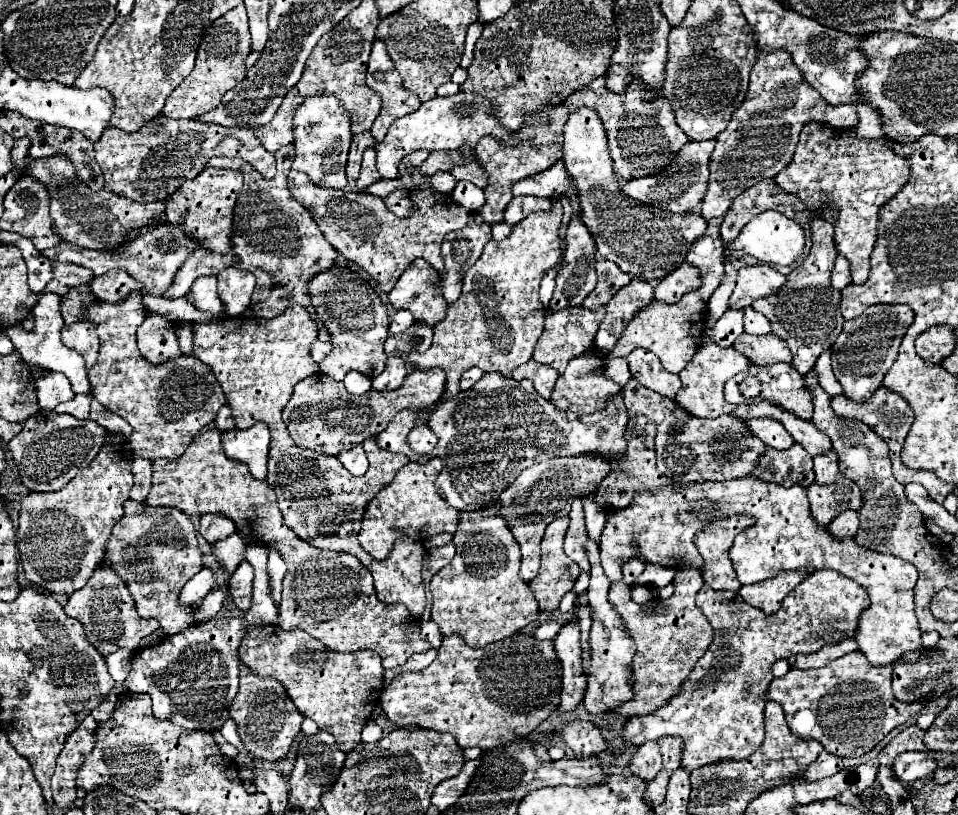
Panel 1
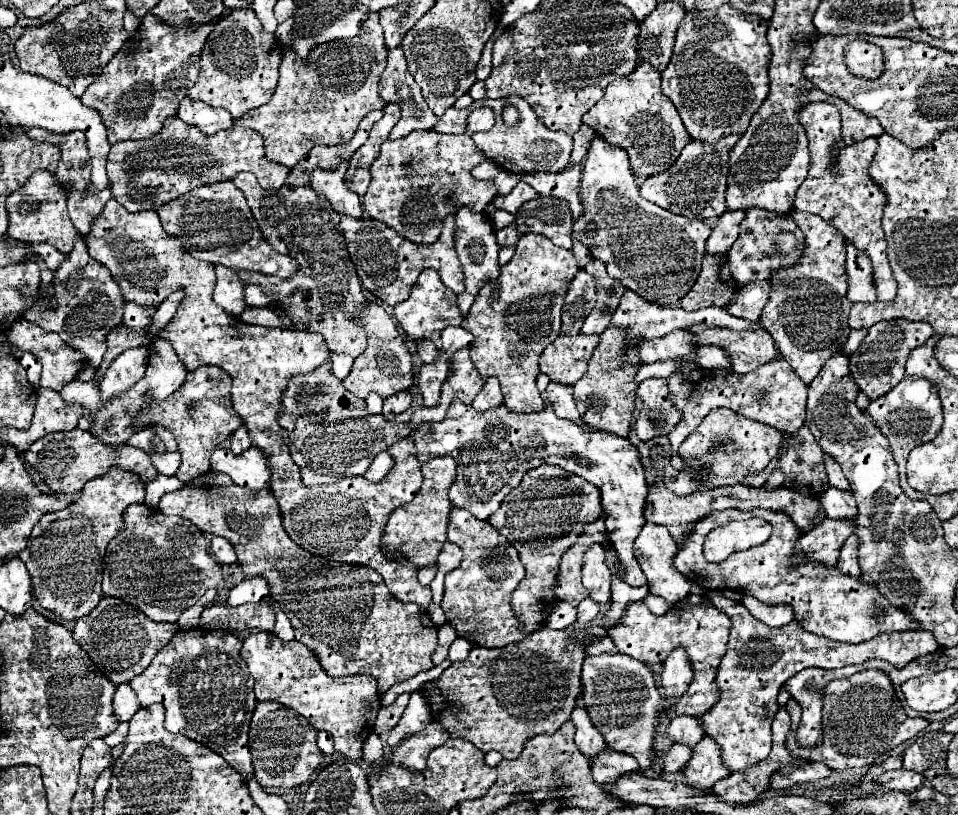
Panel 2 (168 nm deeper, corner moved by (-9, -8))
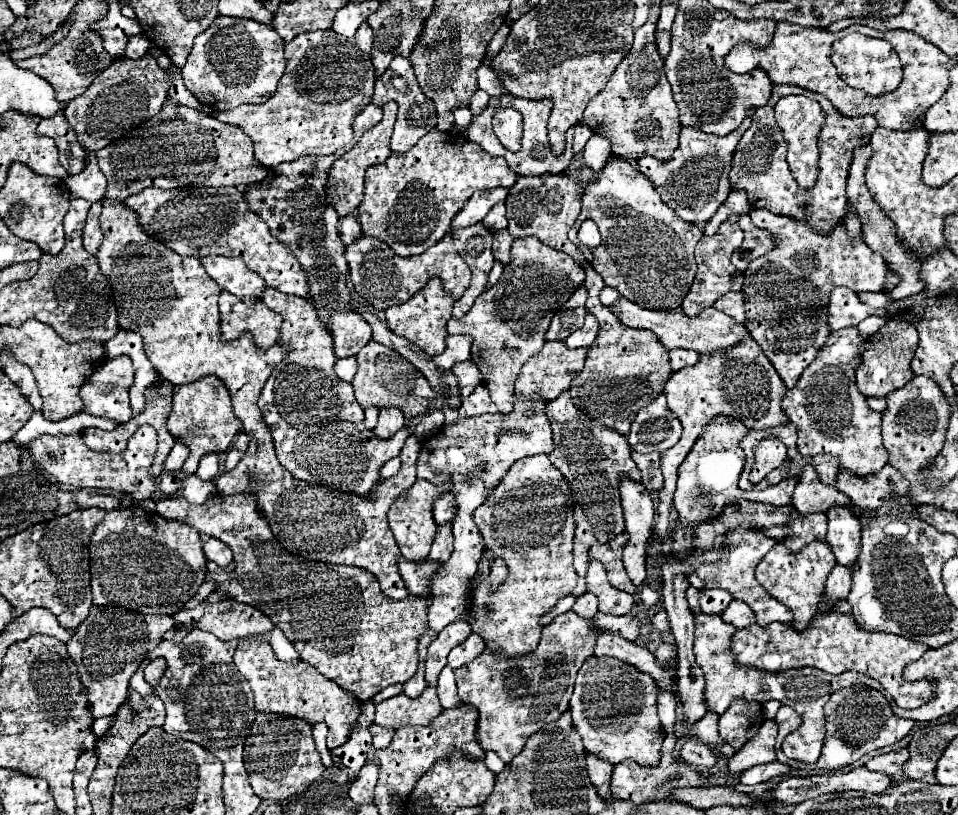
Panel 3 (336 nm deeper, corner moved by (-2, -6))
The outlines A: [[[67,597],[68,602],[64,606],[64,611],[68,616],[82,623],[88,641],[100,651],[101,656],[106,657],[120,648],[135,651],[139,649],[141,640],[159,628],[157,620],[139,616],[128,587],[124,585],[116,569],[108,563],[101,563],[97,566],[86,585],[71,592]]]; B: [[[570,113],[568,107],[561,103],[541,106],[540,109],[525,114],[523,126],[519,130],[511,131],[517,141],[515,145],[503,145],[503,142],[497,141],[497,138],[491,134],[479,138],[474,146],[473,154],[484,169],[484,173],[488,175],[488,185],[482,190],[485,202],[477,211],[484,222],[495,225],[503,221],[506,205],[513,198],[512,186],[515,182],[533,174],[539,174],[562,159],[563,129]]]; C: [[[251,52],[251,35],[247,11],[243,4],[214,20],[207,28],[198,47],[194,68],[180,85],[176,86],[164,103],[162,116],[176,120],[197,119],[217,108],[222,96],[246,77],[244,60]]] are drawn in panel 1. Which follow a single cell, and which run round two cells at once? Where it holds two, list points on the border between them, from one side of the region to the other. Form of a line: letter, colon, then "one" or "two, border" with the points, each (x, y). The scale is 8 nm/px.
A: one
B: one
C: one

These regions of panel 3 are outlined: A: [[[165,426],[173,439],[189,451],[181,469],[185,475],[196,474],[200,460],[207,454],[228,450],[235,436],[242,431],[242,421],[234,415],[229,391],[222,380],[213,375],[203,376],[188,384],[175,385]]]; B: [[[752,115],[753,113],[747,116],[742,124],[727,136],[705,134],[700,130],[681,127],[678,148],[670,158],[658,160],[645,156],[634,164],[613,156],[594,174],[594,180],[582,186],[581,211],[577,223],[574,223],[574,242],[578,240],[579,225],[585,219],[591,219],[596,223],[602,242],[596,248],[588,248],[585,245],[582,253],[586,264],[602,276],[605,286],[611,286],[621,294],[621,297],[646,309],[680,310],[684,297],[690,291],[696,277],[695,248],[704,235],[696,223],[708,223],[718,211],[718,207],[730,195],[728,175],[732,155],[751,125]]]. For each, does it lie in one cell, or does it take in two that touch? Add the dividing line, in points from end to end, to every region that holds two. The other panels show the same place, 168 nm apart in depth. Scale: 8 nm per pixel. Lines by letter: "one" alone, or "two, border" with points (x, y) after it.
A: one
B: two, border (635, 163), (636, 168), (657, 191), (660, 199), (683, 219), (695, 224)

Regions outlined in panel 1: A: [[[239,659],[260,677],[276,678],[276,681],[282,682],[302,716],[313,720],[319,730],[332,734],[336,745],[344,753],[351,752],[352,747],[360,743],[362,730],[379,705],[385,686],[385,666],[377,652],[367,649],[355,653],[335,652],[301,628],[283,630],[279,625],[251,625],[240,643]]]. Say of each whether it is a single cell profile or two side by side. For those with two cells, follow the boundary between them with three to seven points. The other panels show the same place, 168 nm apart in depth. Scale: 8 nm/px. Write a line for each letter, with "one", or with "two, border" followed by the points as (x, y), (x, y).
A: one

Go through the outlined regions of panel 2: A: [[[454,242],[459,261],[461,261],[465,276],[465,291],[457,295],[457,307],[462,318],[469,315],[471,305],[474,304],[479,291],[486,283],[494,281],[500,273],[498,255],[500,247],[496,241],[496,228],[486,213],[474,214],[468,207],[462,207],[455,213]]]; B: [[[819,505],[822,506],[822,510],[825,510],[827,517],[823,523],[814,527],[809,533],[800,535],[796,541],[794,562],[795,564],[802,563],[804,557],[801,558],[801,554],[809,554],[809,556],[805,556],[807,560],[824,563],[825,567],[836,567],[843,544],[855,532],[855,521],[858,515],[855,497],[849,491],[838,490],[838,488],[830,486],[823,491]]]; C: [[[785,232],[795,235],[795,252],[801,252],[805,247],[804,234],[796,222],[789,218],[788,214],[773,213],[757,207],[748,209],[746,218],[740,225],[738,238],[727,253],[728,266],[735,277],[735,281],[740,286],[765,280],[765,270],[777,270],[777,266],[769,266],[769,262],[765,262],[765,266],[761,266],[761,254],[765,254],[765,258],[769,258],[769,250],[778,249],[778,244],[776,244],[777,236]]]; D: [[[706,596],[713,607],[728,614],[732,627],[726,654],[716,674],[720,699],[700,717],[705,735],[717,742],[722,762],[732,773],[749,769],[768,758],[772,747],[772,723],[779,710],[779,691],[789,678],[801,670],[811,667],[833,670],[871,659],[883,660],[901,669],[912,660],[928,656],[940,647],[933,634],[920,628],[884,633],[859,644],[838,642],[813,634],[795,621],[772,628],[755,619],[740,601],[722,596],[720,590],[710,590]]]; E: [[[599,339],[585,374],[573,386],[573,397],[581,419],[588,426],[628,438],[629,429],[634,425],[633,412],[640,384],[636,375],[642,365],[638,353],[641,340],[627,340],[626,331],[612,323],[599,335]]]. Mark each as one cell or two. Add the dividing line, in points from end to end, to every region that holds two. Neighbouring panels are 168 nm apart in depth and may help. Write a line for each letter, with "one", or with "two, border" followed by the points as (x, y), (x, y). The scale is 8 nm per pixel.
A: one
B: two, border (827, 517), (850, 519), (854, 522)
C: one
D: one
E: one

